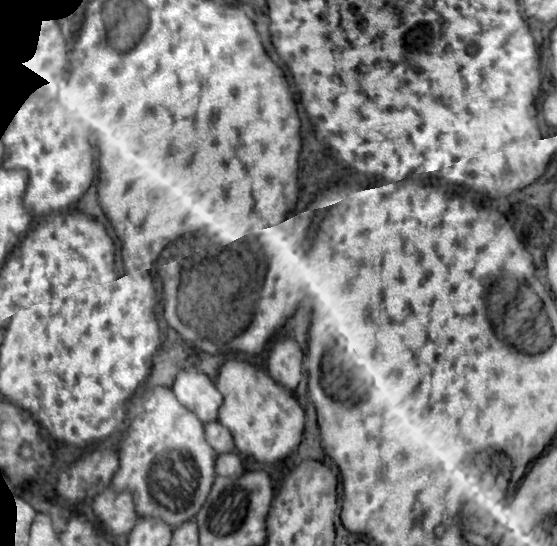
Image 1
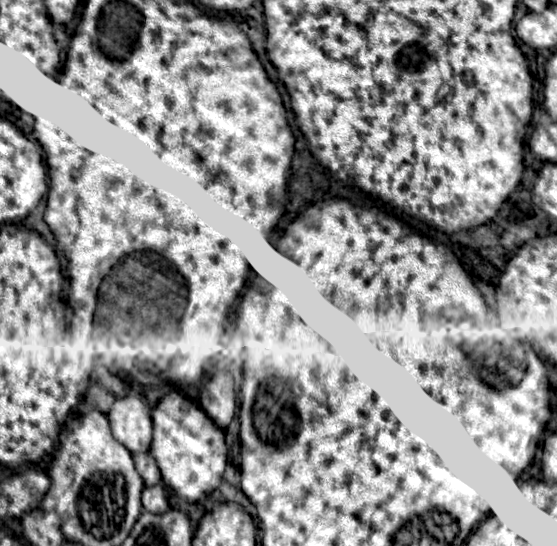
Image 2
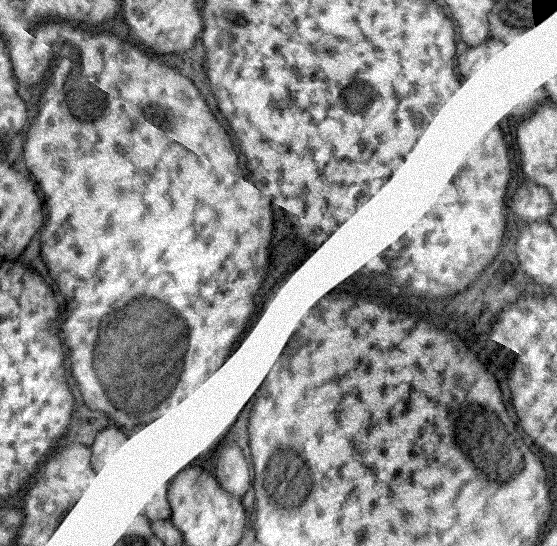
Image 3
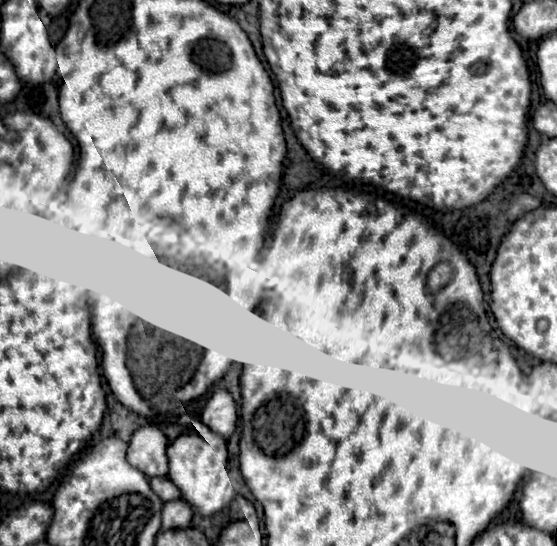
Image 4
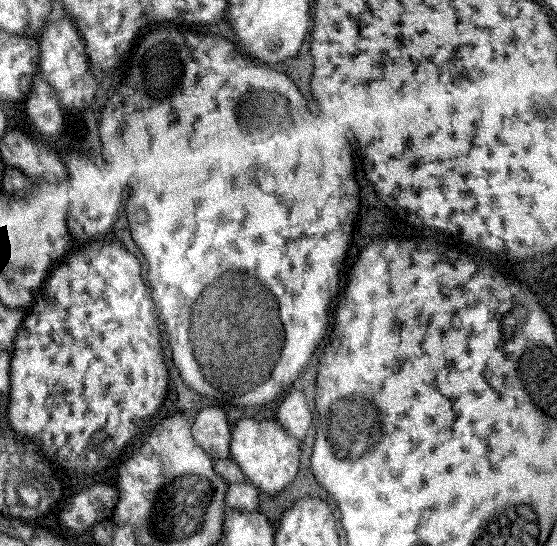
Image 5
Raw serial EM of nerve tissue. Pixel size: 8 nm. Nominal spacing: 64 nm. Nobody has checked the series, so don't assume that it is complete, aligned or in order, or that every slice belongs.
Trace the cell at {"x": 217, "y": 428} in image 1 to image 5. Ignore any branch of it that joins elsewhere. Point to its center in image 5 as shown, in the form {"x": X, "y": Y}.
{"x": 228, "y": 469}

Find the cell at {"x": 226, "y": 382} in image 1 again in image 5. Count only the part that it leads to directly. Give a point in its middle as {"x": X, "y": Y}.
{"x": 271, "y": 459}

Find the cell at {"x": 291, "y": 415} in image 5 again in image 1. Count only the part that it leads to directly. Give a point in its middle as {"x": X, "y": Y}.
{"x": 285, "y": 362}

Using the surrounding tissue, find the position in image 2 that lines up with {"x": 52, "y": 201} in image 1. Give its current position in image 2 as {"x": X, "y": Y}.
{"x": 0, "y": 211}

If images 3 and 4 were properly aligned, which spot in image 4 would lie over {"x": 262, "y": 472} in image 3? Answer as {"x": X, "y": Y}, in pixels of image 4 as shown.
{"x": 249, "y": 410}

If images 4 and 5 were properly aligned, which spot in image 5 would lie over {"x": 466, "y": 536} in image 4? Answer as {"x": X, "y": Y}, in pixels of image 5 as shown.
{"x": 545, "y": 517}

